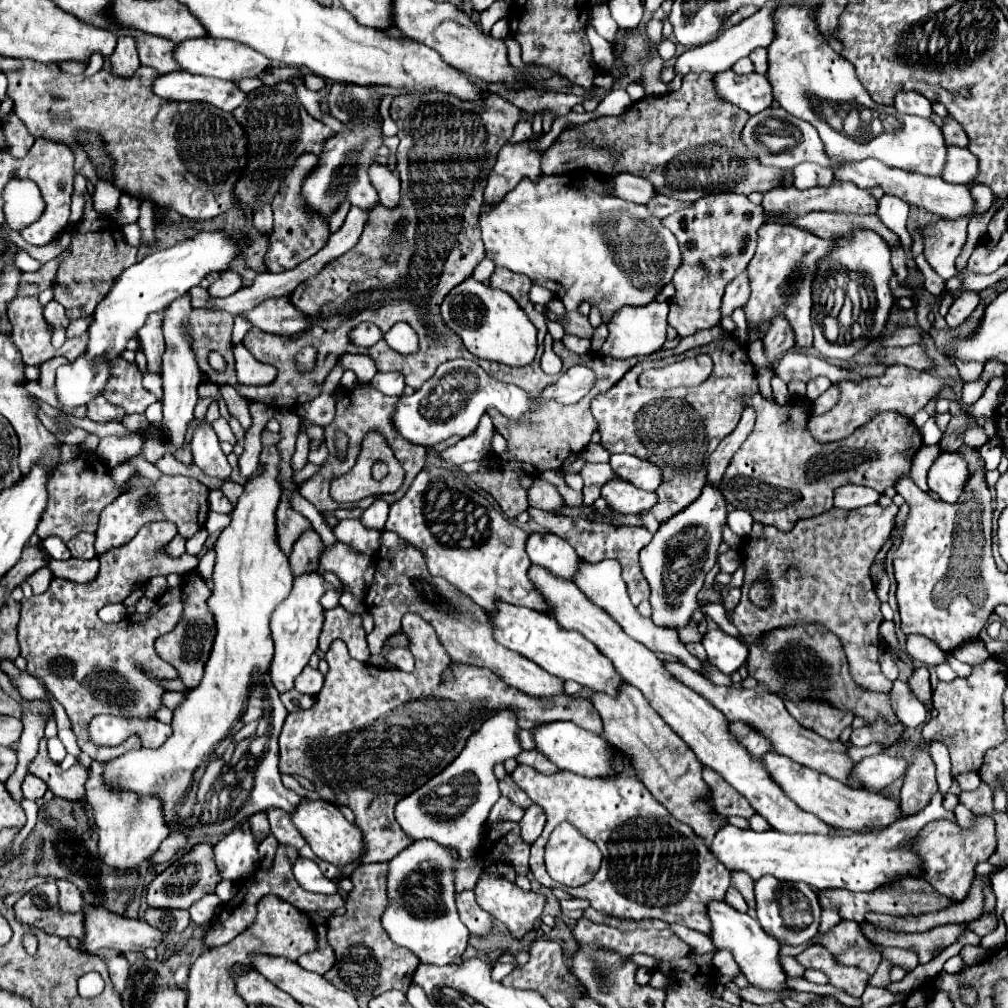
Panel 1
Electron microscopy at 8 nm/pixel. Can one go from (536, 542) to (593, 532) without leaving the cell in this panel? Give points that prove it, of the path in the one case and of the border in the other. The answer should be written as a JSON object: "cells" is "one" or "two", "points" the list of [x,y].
{"cells":"two","points":[[546,532],[558,535],[559,537],[561,537],[561,539],[567,541],[569,545],[573,546],[573,549],[575,549],[577,555],[582,560]]}

